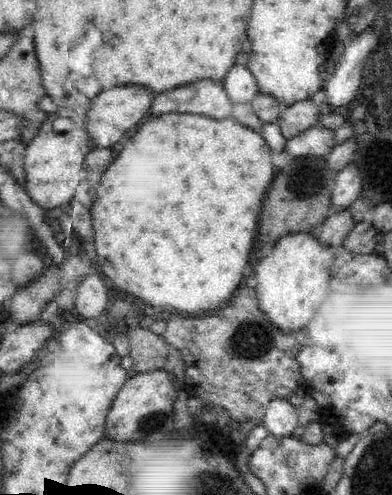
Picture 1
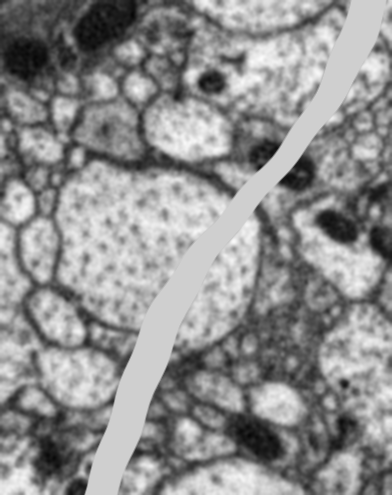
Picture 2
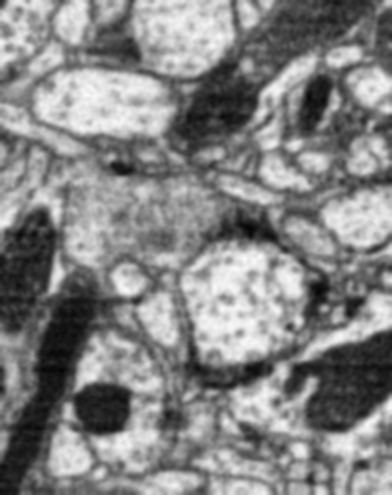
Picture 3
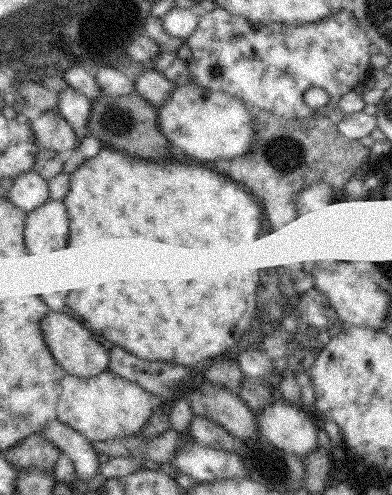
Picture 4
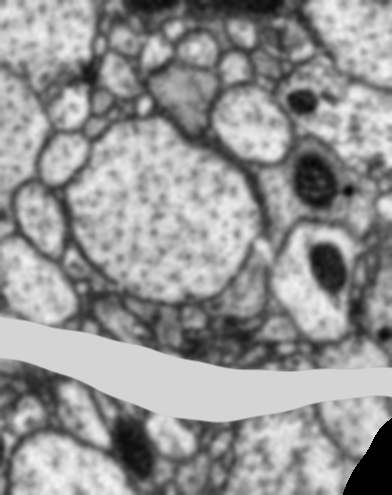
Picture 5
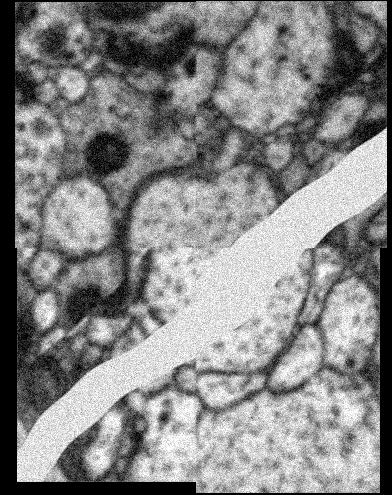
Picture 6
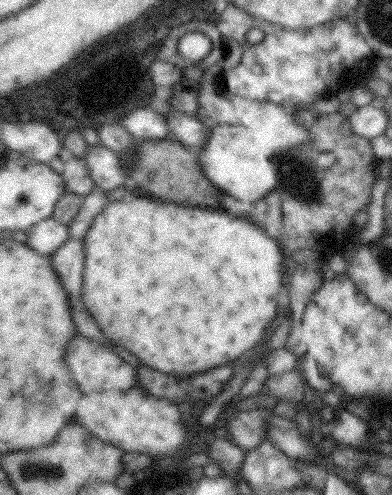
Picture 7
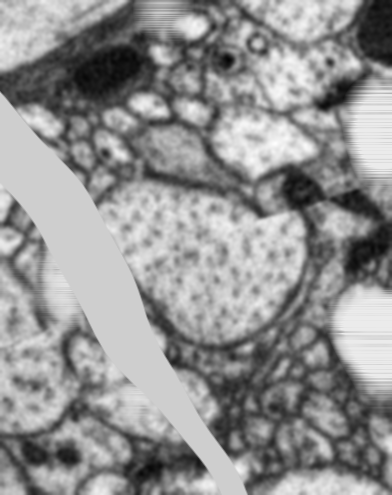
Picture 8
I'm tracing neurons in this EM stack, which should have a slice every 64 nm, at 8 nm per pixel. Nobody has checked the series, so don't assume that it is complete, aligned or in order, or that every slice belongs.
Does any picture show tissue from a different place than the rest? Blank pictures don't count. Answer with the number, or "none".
3

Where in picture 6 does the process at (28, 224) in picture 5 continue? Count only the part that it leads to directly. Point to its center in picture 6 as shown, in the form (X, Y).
(304, 355)

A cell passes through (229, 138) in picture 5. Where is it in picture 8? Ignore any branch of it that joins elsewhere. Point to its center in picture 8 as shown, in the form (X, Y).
(254, 143)

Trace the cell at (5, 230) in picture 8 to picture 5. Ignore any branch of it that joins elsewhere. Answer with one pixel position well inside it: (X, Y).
(69, 109)

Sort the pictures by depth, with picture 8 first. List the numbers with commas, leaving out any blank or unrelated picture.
8, 7, 1, 6, 4, 2, 5

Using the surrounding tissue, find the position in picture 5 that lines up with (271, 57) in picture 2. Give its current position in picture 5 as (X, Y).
(366, 110)

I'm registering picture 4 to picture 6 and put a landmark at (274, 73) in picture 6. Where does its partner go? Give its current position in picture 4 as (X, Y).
(375, 391)

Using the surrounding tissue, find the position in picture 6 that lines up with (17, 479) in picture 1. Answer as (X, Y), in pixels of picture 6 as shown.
(315, 6)

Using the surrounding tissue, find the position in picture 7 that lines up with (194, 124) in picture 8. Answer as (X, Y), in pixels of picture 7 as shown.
(194, 146)

